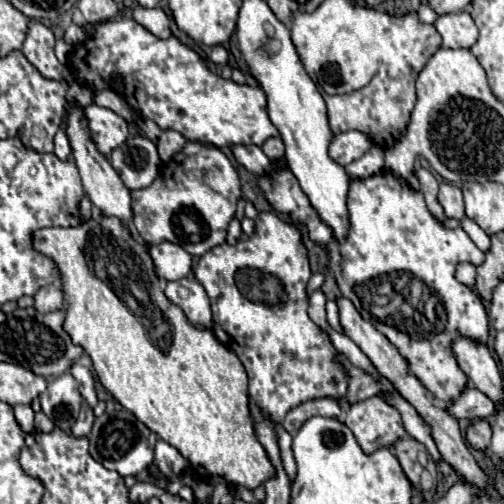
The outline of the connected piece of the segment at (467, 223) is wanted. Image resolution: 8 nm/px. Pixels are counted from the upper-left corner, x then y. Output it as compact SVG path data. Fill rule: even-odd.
M464 218L464 220L462 220L462 228L464 228L464 232L468 232L468 236L472 238L472 242L474 242L482 252L488 252L488 248L490 248L490 238L486 236L486 232L484 232L476 222Z

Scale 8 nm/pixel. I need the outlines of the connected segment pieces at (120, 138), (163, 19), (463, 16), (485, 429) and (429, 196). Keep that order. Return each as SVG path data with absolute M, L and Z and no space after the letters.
M90 104L82 110L86 122L88 122L88 130L90 130L90 138L96 144L98 152L108 156L114 148L122 146L128 138L128 124L124 118L120 118L118 114L114 114L108 108L100 108L96 104Z
M142 8L142 10L132 10L132 18L140 22L144 28L148 28L154 36L170 36L170 26L168 26L168 16L162 8Z
M468 12L438 16L434 28L442 36L442 48L472 48L478 36L478 28Z
M476 420L466 430L466 442L474 450L486 450L490 444L490 436L492 436L492 430L490 430L490 424L486 420Z
M426 168L414 170L414 176L416 176L418 182L420 182L420 192L422 192L424 198L426 198L428 210L432 212L432 216L434 216L438 222L444 222L446 216L444 216L444 210L442 210L442 206L440 206L440 202L438 202L438 182L436 182L436 178L434 178L432 172L428 172Z

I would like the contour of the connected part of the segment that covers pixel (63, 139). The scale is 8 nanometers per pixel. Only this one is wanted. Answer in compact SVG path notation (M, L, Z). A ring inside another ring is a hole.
M64 120L60 124L60 130L54 136L54 154L60 156L62 160L72 156L72 148L70 148L70 142L68 142L68 136L66 136L66 122Z

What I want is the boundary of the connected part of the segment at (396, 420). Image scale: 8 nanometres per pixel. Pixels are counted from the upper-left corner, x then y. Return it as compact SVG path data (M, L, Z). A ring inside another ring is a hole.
M372 396L348 408L344 424L352 430L360 448L370 454L380 446L392 446L404 436L404 426L398 410L382 396Z

